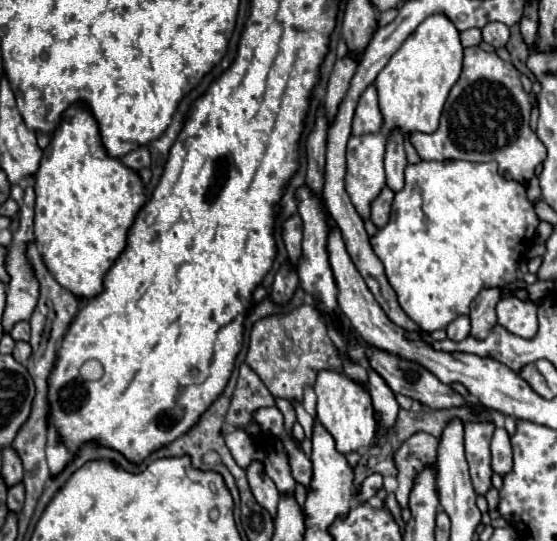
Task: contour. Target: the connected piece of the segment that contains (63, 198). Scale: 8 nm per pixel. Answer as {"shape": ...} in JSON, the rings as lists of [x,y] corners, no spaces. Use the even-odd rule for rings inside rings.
{"shape":[[[75,104],[65,110],[61,126],[53,132],[51,144],[43,152],[41,166],[35,174],[35,194],[35,242],[47,270],[77,298],[95,298],[103,290],[103,276],[127,246],[127,230],[145,204],[145,192],[135,170],[129,170],[117,158],[107,156],[97,122],[85,106]]]}

